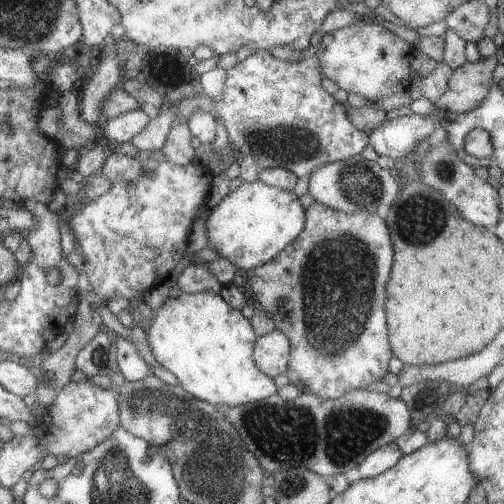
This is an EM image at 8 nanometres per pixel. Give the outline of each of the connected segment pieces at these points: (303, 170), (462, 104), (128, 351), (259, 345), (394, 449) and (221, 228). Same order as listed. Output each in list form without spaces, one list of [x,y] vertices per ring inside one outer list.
[[[255,51],[243,61],[238,61],[228,71],[226,87],[222,100],[217,102],[194,85],[189,90],[180,104],[165,111],[150,121],[139,135],[135,136],[131,143],[138,151],[150,152],[162,151],[172,128],[178,120],[189,122],[200,111],[210,113],[216,121],[224,124],[228,133],[229,143],[233,144],[233,150],[241,156],[253,156],[257,165],[262,169],[283,168],[292,171],[297,177],[311,176],[313,172],[327,164],[351,159],[361,155],[361,152],[370,144],[370,134],[367,131],[357,129],[353,122],[347,118],[343,103],[339,104],[325,88],[323,88],[322,66],[317,56],[303,59],[302,61],[283,61],[276,58],[270,51]]]
[[[494,56],[479,58],[477,62],[467,62],[454,70],[448,83],[447,92],[434,106],[441,112],[459,115],[469,113],[480,105],[491,82],[491,70],[497,60]]]
[[[113,335],[118,351],[118,366],[125,381],[140,382],[153,374],[150,364],[141,356],[138,348],[127,338]]]
[[[276,329],[274,332],[261,336],[256,341],[254,358],[260,370],[273,379],[285,374],[289,367],[292,354],[292,342],[285,332]]]
[[[395,443],[379,448],[368,457],[359,467],[346,474],[346,478],[351,485],[357,482],[380,476],[387,470],[399,463],[404,453]]]
[[[262,181],[242,183],[210,211],[206,223],[208,246],[244,271],[255,271],[276,259],[300,237],[307,224],[307,210],[295,192]]]

